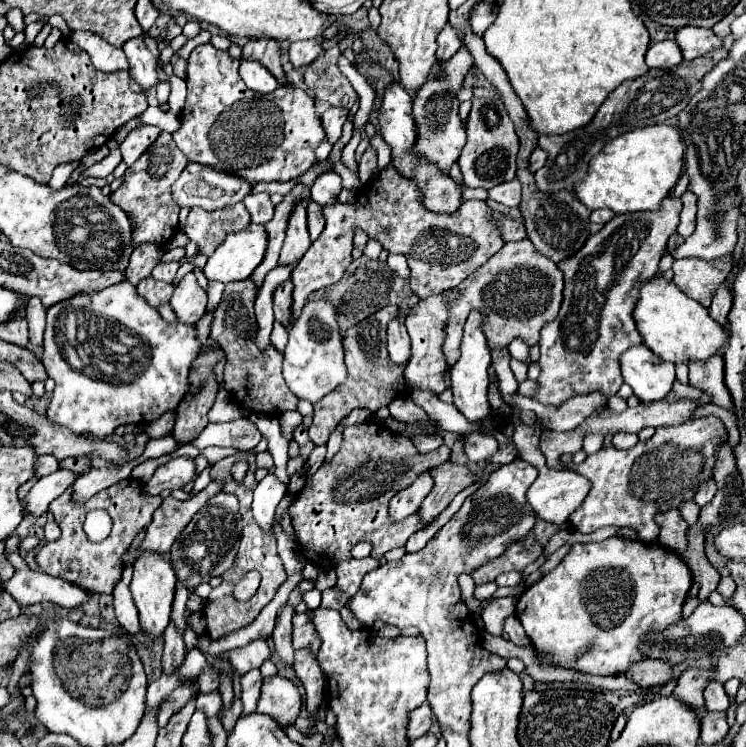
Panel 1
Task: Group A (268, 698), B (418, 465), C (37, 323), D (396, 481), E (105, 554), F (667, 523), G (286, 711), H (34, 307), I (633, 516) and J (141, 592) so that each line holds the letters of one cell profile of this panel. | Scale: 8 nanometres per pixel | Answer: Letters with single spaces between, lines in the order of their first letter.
A G
B D
C H
E
F
I
J

